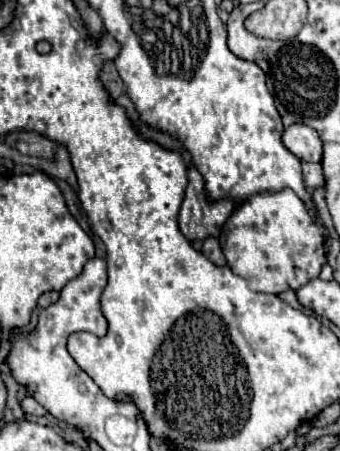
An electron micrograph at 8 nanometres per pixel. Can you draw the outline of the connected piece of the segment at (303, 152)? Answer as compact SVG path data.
M291 124L283 130L283 144L287 146L289 152L293 152L299 160L305 162L321 162L323 154L323 144L319 134L305 126L305 124Z

